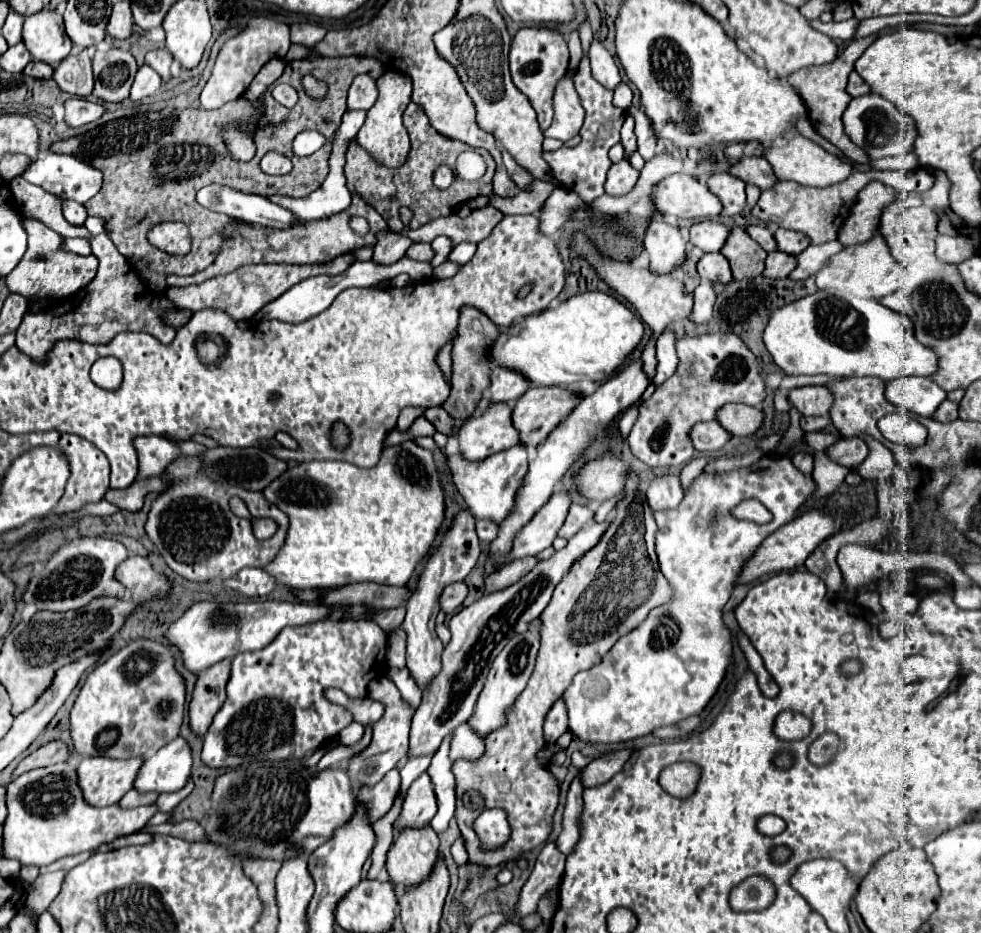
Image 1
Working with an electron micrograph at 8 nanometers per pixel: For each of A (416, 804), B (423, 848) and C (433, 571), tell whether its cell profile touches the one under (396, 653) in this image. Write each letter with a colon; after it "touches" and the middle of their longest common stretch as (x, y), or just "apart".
A: apart
B: apart
C: touches (405, 645)

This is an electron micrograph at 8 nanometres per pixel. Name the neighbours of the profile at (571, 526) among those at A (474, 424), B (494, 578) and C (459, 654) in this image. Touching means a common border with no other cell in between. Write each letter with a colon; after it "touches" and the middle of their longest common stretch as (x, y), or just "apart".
A: apart
B: apart
C: touches (579, 529)

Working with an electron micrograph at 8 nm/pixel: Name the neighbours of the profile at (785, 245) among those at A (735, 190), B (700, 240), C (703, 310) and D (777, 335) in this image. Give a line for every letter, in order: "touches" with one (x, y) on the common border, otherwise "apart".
A: apart
B: apart
C: apart
D: apart

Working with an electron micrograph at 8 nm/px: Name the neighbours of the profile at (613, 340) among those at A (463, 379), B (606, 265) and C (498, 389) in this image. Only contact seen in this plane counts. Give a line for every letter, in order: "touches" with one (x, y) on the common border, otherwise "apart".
A: touches (491, 346)
B: touches (639, 317)
C: touches (513, 369)

